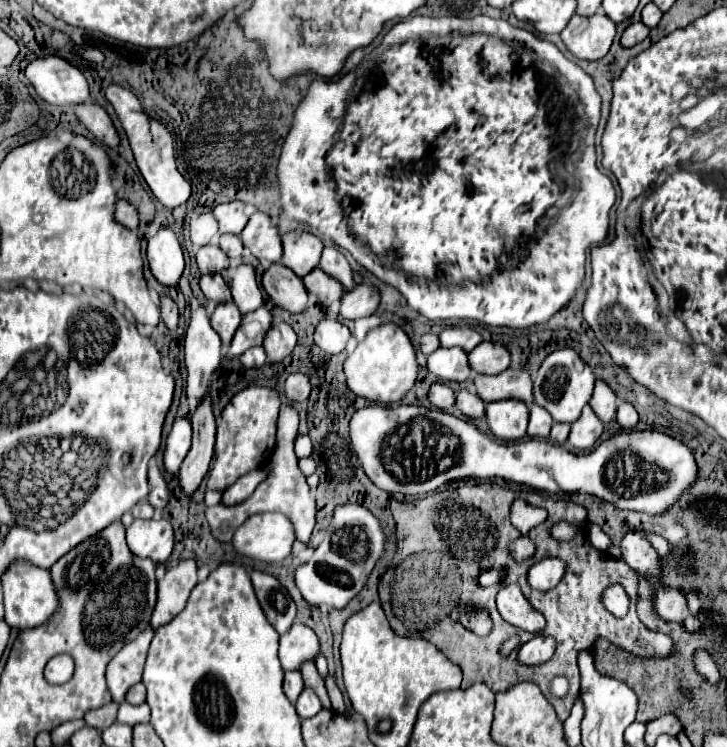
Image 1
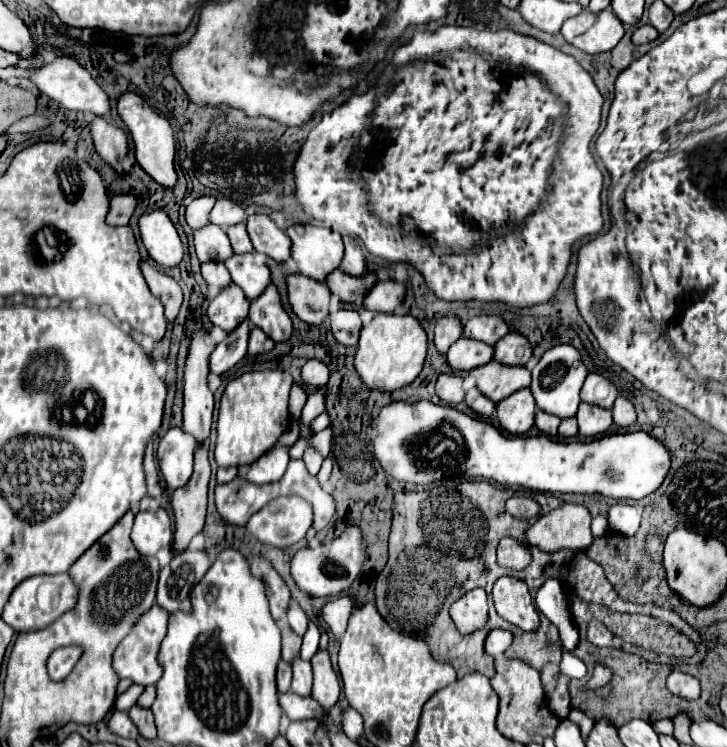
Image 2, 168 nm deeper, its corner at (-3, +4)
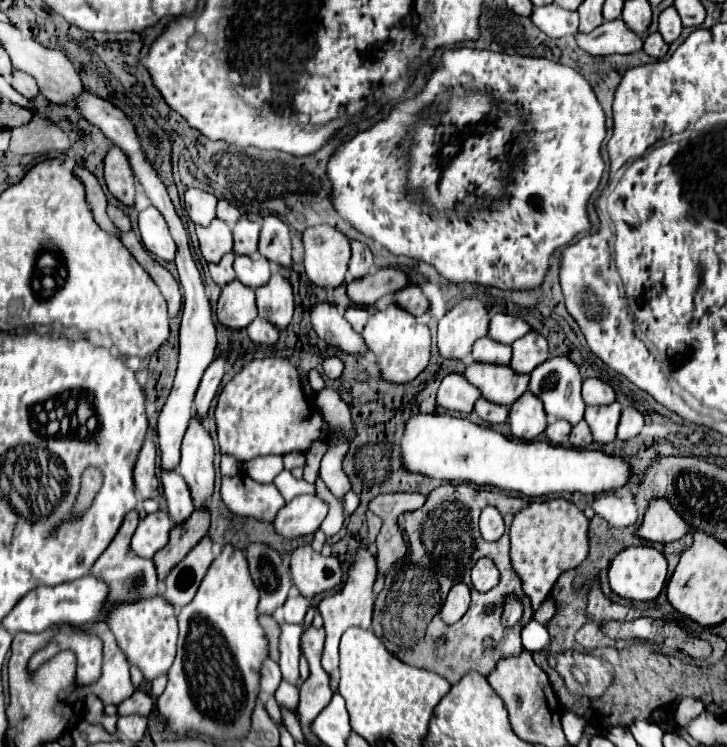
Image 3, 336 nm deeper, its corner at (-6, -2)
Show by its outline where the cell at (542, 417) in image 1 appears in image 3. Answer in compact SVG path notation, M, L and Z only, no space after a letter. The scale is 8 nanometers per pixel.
M553 421L553 423L549 423L547 429L545 429L547 439L549 439L551 443L555 443L555 445L563 445L563 443L567 441L569 433L571 433L571 425L569 425L567 421Z

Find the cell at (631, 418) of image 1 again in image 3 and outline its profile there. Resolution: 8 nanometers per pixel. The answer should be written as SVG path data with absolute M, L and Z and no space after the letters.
M625 407L621 411L621 419L619 419L619 427L617 427L617 437L627 441L631 437L635 437L643 427L643 415L635 409L635 407Z

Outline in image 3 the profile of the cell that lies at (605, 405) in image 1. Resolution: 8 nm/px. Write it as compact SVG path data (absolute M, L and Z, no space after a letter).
M601 379L583 381L583 401L585 405L611 405L615 401L615 391Z

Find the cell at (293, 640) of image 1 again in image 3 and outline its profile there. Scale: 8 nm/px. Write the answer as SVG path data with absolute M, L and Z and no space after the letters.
M293 595L283 605L283 621L285 623L297 623L297 625L301 625L307 609L309 609L307 599L301 597L301 595Z

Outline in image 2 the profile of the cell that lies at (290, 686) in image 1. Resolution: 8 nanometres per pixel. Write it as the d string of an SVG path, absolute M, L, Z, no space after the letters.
M286 661L278 663L278 669L276 669L276 689L278 689L278 693L286 693L290 689L290 681L292 681L290 671L292 671L290 663L286 663Z

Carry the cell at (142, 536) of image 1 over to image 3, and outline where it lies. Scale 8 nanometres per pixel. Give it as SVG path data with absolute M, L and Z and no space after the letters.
M155 511L139 521L139 527L131 539L131 549L139 557L153 557L169 541L173 523L165 511Z

